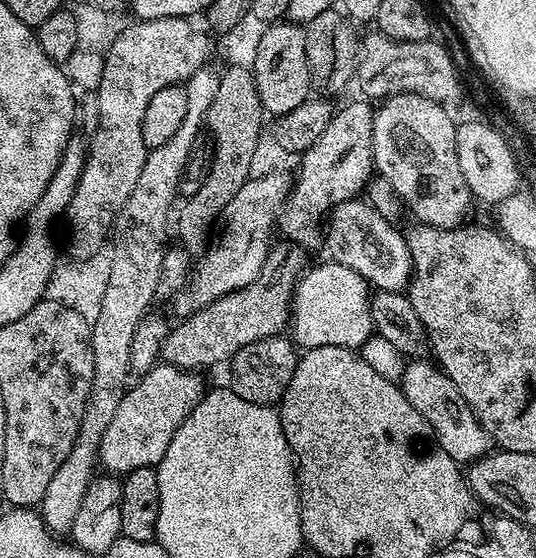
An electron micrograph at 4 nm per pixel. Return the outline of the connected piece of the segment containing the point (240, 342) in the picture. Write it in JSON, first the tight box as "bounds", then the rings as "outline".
{"bounds":[163,245,308,372],"outline":[[[294,245],[272,246],[267,260],[249,285],[239,291],[229,293],[209,305],[205,305],[192,315],[180,318],[179,324],[172,326],[163,342],[164,364],[180,367],[182,371],[202,372],[202,367],[226,364],[245,345],[253,341],[268,339],[286,332],[291,321],[291,305],[295,294],[295,284],[308,266],[308,252]]]}

